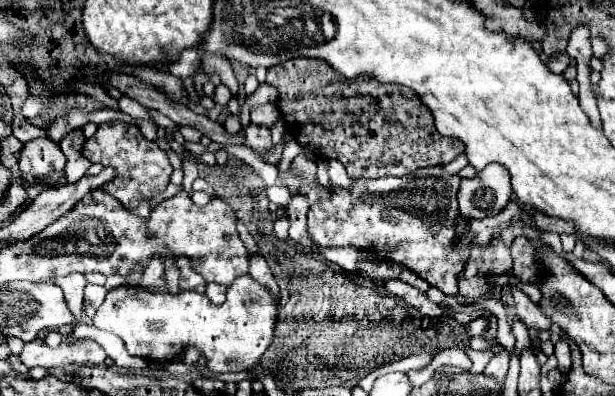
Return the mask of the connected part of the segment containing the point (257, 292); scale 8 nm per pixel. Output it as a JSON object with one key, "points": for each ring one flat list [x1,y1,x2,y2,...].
{"points":[[249,274,239,276,227,288,227,300,221,306,211,304,207,296,199,292,181,292,179,296,171,296,171,294,149,292,135,286,121,286,107,292,107,298,99,306,97,314,99,318,95,316,95,322,99,326,117,330,119,338,125,342,125,348,131,356,141,356,151,362,163,362,163,360,171,362,173,358,179,358,181,352,185,352,189,346,197,346,203,352,203,356,207,356,209,360,207,366,211,372,243,372,255,368,261,360,261,354,265,354,265,350,271,346,277,324,277,306,273,304,271,296,267,296,267,288,257,284]]}

